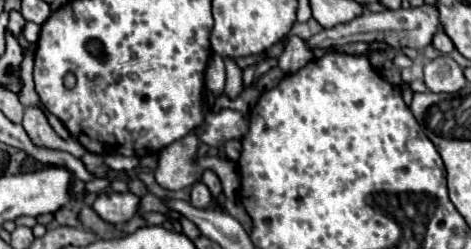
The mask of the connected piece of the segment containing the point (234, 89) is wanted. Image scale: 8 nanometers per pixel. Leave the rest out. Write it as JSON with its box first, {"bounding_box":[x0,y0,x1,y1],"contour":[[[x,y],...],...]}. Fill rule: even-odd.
{"bounding_box":[225,59,243,99],"contour":[[[225,59],[227,67],[227,83],[225,83],[225,95],[229,99],[237,99],[239,93],[243,91],[243,79],[241,79],[241,69],[235,65],[233,59]]]}

